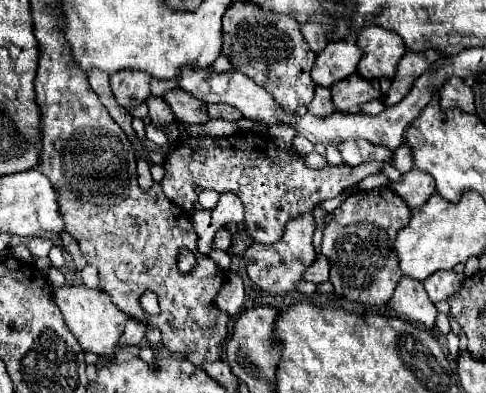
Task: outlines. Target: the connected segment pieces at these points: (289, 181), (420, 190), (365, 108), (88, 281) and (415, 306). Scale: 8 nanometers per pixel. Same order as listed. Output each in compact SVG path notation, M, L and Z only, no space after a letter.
M238 131L236 137L224 139L184 139L168 153L164 163L166 175L162 179L164 195L176 201L182 209L192 209L198 201L194 187L222 191L234 191L244 205L244 223L252 241L276 243L282 237L286 221L308 213L318 201L332 199L348 187L356 187L370 173L382 171L382 161L368 161L356 167L350 165L326 165L324 169L308 169L296 151L280 149L268 135L254 131Z
M412 169L406 175L402 175L398 181L392 181L390 187L396 193L400 193L400 197L404 197L404 201L412 209L418 209L420 205L424 205L424 201L428 201L432 193L436 193L434 179L428 173L418 169Z
M378 97L378 99L374 99L374 101L370 101L370 103L364 103L364 105L360 107L360 111L362 111L362 113L368 113L368 115L378 115L378 113L382 113L384 109L386 109L384 97Z
M86 265L86 267L82 269L82 279L84 279L84 285L88 285L88 287L94 287L94 289L100 287L100 285L98 285L98 271L96 271L96 267L92 267L92 265Z
M402 277L392 299L390 307L404 319L418 321L426 327L434 327L436 321L436 307L428 299L424 285L412 277Z

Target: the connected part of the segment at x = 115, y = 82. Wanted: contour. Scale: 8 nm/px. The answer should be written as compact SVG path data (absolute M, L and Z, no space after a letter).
M116 73L110 77L112 93L124 109L134 109L150 97L150 79L144 73Z

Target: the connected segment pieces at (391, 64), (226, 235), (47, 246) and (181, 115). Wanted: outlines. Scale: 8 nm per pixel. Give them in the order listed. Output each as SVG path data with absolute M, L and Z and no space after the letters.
M366 25L360 31L356 43L364 53L358 63L358 73L364 79L394 77L396 65L404 55L402 37L396 31L384 29L380 25Z
M222 227L222 229L216 233L216 237L214 237L214 247L226 251L226 249L230 247L230 241L232 241L232 233L230 233L226 227Z
M32 237L30 243L28 243L28 249L32 253L32 257L46 257L52 249L52 239L46 239L46 237Z
M174 89L170 93L164 95L164 99L170 103L176 119L180 123L206 123L210 121L210 115L208 115L208 109L206 109L206 103L196 99L192 93L184 91L184 89Z

